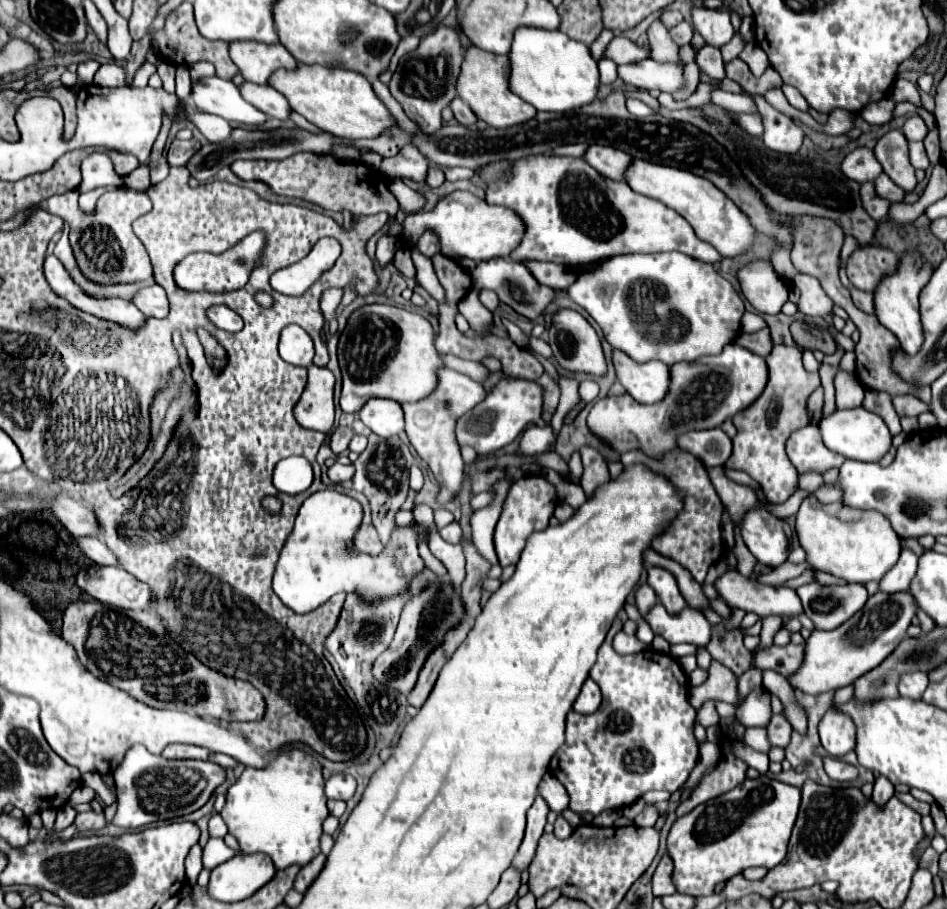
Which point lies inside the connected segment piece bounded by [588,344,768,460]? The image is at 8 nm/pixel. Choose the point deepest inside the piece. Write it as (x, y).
(704, 393)

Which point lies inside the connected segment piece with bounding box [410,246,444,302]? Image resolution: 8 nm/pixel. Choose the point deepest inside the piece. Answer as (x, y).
(425, 275)

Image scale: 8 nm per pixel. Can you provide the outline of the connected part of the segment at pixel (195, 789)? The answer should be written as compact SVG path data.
M144 746L126 752L124 762L112 774L118 792L118 812L112 824L122 828L140 828L152 822L180 818L202 808L212 792L226 780L226 770L210 760L166 760L150 754Z

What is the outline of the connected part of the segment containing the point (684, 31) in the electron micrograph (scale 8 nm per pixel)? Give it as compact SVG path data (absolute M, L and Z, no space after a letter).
M680 22L676 28L672 28L672 38L674 38L674 42L676 44L680 44L680 46L684 46L684 44L690 44L690 40L692 40L692 34L694 34L694 30L692 30L692 24L690 22Z

